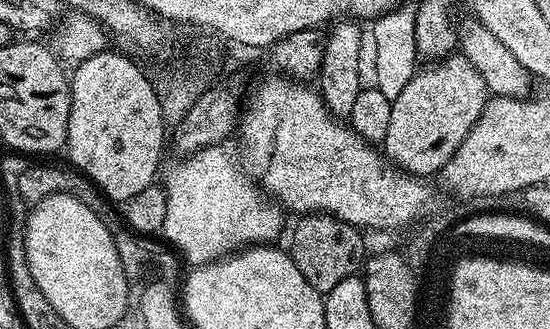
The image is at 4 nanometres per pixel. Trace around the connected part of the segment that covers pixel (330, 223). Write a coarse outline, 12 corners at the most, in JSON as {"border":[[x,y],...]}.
{"border":[[329,214],[297,217],[290,253],[323,296],[365,261],[365,235]]}

